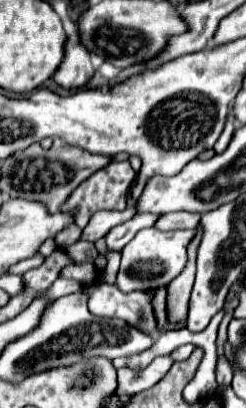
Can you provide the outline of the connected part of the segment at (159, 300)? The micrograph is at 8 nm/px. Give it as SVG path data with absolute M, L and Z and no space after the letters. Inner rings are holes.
M159 287L159 289L155 291L153 307L155 307L155 315L157 315L159 329L177 329L177 327L185 327L185 323L179 323L179 325L169 325L169 323L167 323L167 319L165 319L165 287Z

